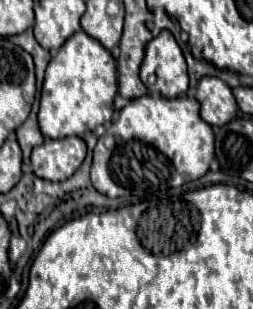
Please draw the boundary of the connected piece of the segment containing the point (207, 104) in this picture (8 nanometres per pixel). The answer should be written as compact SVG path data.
M203 77L197 89L197 101L201 105L201 119L209 125L227 125L237 113L237 103L231 87L217 77Z

